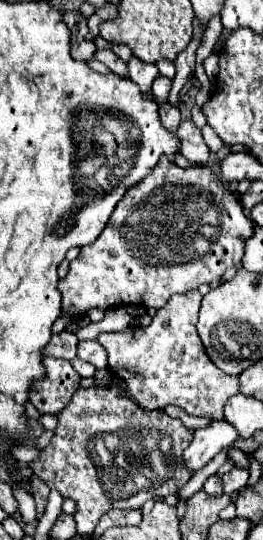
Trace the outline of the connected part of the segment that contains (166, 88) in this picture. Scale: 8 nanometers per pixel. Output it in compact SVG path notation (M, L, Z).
M159 75L159 77L153 81L153 89L151 89L155 101L167 101L169 91L171 91L171 79Z

